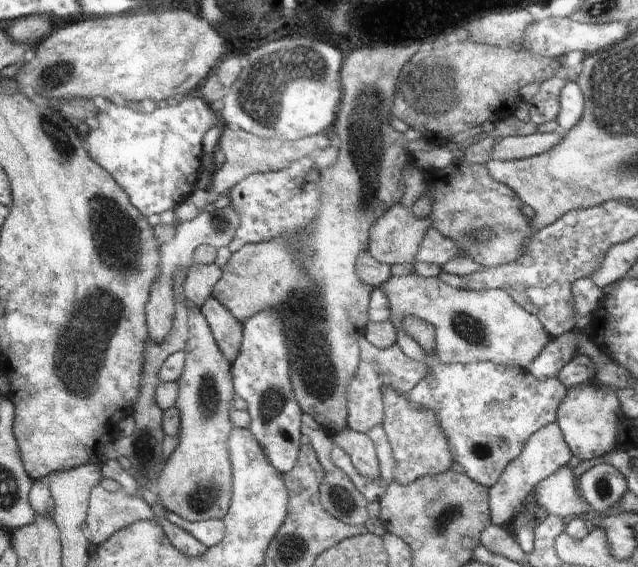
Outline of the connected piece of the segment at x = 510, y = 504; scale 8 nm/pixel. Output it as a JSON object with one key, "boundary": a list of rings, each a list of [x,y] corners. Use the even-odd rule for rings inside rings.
{"boundary":[[[554,421],[537,429],[528,439],[528,443],[524,445],[522,453],[514,461],[510,461],[510,465],[501,475],[501,479],[489,487],[492,523],[497,526],[510,526],[515,518],[514,515],[520,511],[522,503],[525,503],[525,500],[534,491],[535,486],[549,478],[550,475],[556,474],[558,470],[566,466],[572,457],[572,449],[565,439],[560,424]]]}

